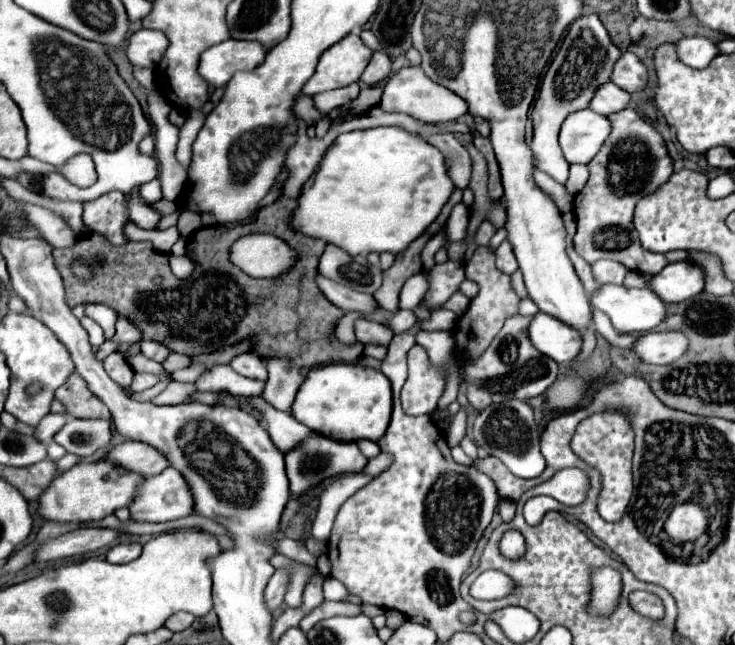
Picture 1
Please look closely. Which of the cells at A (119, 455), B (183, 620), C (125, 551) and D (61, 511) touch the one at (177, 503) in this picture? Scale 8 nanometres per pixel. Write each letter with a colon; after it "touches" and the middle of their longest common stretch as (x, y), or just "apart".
A: touches (158, 473)
B: apart
C: apart
D: touches (137, 492)

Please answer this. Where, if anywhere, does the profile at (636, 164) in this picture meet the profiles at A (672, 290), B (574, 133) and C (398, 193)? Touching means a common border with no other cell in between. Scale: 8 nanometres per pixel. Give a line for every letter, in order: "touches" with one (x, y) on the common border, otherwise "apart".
A: touches (670, 263)
B: touches (605, 140)
C: apart

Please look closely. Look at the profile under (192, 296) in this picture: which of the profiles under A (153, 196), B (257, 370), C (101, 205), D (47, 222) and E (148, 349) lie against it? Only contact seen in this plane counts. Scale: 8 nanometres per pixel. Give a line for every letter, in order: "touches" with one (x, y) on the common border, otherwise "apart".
A: apart
B: touches (259, 353)
C: touches (108, 239)
D: touches (67, 247)
E: touches (159, 341)

